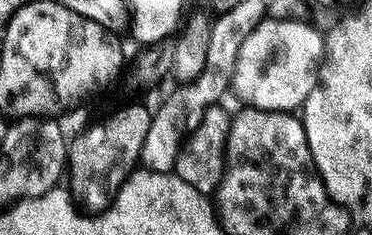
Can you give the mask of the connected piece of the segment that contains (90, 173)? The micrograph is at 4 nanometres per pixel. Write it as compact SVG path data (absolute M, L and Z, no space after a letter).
M132 103L114 112L105 123L71 140L66 164L66 183L70 194L85 212L99 213L112 206L120 186L137 170L142 143L150 130L153 112L140 103Z

